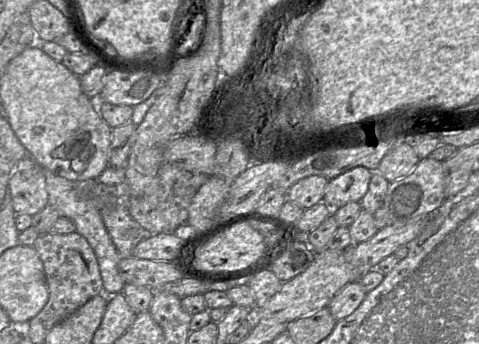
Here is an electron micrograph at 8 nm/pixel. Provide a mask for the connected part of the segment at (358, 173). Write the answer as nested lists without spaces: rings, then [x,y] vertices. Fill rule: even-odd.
[[[357,166],[330,179],[323,201],[332,209],[338,209],[348,202],[359,202],[368,190],[372,173],[366,167]]]

